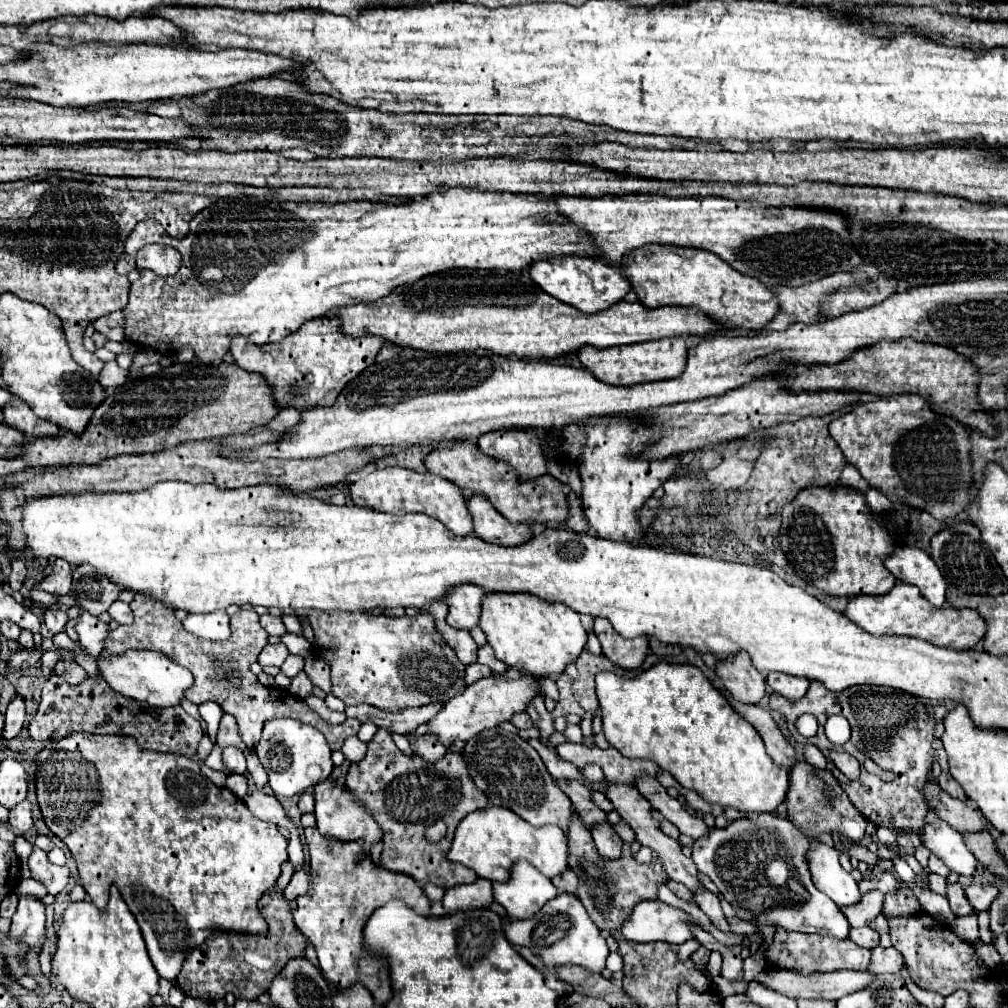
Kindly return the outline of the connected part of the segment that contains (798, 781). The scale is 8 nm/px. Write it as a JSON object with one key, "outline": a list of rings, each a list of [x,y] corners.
{"outline":[[[796,761],[790,769],[790,789],[788,789],[786,801],[788,801],[788,819],[806,837],[816,839],[822,833],[844,835],[844,819],[854,819],[858,823],[856,841],[860,841],[864,837],[864,829],[866,829],[868,821],[852,805],[852,801],[844,793],[842,785],[832,775],[832,771],[822,771],[806,761]]]}

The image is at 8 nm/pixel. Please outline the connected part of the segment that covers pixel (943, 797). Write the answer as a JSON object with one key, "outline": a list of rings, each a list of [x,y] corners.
{"outline":[[[930,777],[928,781],[928,789],[926,791],[926,799],[928,799],[928,807],[934,809],[940,819],[944,819],[950,827],[954,827],[960,833],[980,833],[980,831],[988,831],[988,821],[984,819],[984,815],[962,803],[962,801],[952,801],[952,797],[948,797],[948,793],[944,793]]]}

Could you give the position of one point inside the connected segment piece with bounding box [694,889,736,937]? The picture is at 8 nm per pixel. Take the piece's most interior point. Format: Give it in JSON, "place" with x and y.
{"place":[708,902]}

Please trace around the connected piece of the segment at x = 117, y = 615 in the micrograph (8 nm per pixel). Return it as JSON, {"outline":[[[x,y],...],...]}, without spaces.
{"outline":[[[114,601],[114,603],[110,605],[108,613],[110,613],[110,617],[112,617],[118,625],[130,625],[132,619],[134,619],[128,603],[122,603],[122,601]]]}

